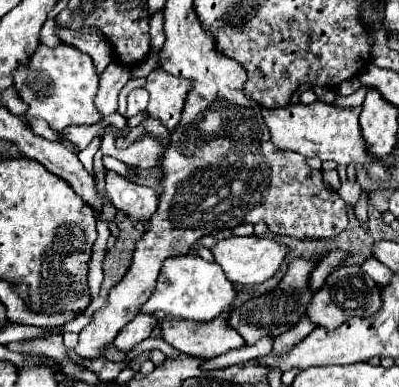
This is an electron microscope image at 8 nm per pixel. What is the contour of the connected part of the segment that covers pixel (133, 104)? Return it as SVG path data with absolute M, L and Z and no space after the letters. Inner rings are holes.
M136 88L130 92L128 96L128 112L144 112L146 110L146 104L148 104L148 92L144 88Z

